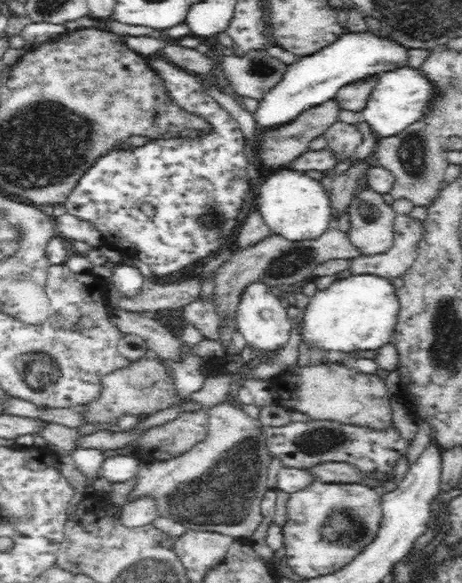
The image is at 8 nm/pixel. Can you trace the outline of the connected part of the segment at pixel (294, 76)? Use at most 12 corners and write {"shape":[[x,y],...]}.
{"shape":[[346,33],[287,65],[252,114],[259,133],[292,125],[406,49]]}

